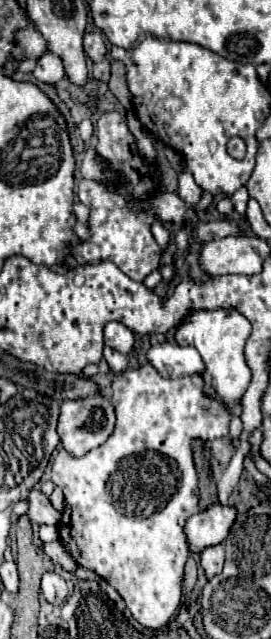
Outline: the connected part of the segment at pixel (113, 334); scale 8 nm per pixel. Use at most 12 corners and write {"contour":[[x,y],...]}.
{"contour":[[110,321],[104,343],[124,355],[134,347],[134,333]]}

